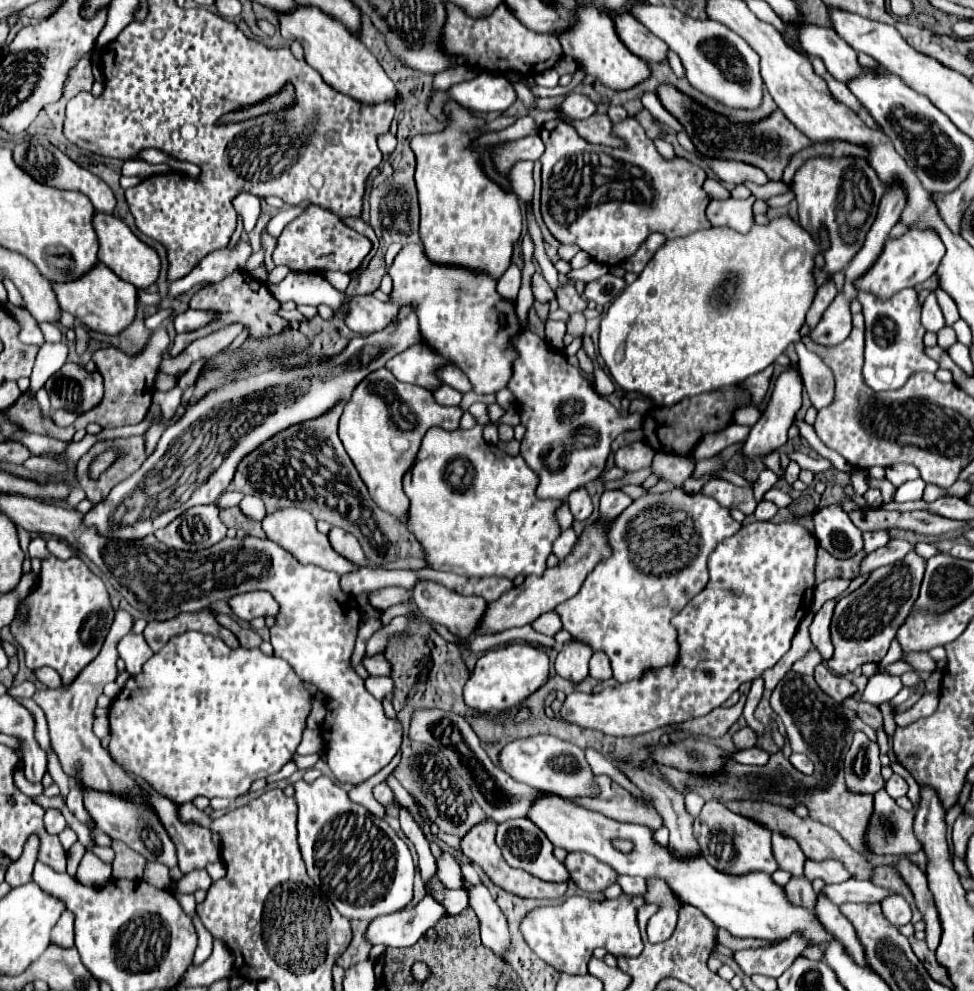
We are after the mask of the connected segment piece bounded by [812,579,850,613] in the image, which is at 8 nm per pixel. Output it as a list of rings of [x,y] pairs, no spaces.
[[[828,579],[824,583],[818,583],[816,591],[814,591],[814,603],[812,603],[812,611],[816,613],[820,609],[822,603],[834,599],[834,597],[840,597],[846,589],[848,589],[848,581],[844,579]]]

